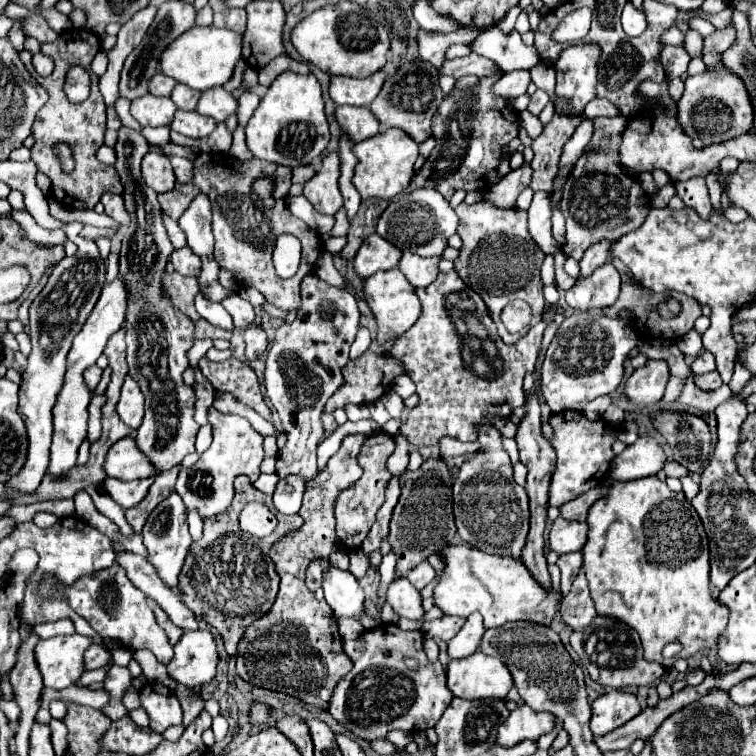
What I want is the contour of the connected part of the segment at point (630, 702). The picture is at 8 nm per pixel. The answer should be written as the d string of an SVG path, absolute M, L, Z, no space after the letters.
M607 692L599 696L593 704L593 716L591 716L591 732L595 736L601 736L605 732L611 732L623 724L627 724L631 718L635 718L641 712L641 706L633 694L627 692Z

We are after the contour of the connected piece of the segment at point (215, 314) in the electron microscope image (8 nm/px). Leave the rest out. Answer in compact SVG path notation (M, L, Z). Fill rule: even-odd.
M197 294L195 298L195 308L199 312L201 318L209 320L213 326L221 326L225 330L233 330L233 320L227 314L227 310L223 310L221 302L207 302L207 298L203 298L203 294Z

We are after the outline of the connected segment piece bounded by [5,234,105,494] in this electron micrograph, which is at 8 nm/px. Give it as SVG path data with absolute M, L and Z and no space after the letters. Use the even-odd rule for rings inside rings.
M79 234L69 236L77 244L77 256L63 258L51 272L49 282L39 292L39 296L33 300L29 308L29 338L31 338L31 354L29 364L23 372L23 380L19 384L19 414L27 426L27 462L15 478L9 478L5 482L7 490L21 492L21 494L33 494L43 476L47 474L49 466L49 446L53 436L53 414L51 408L55 404L55 398L61 390L63 376L65 376L65 356L71 348L71 342L75 334L85 324L87 316L91 314L103 282L105 282L105 264L99 258L99 250L93 240L85 240Z

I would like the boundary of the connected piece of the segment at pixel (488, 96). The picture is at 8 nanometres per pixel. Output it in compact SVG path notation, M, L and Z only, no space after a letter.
M497 70L495 76L479 78L479 84L471 90L451 90L443 96L433 118L437 146L429 162L413 178L417 188L435 188L449 200L455 190L483 190L487 186L487 180L491 180L499 166L499 152L495 148L519 134L519 118L513 108L515 98L503 98L493 92L493 84L501 76L503 72Z

